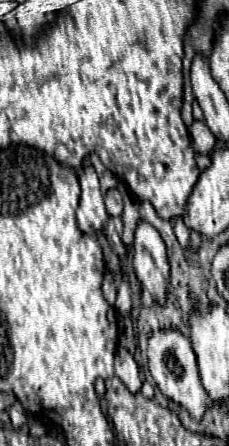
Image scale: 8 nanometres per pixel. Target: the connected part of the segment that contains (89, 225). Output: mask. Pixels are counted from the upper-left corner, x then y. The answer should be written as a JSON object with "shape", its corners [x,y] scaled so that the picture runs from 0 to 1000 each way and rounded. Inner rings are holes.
{"shape":[[[367,363],[367,377],[341,390],[341,404],[349,404],[349,422],[358,422],[349,462],[332,471],[341,511],[367,525],[419,525],[428,516],[445,516],[463,507],[472,480],[454,466],[454,439],[437,430],[428,395],[393,363]]]}

